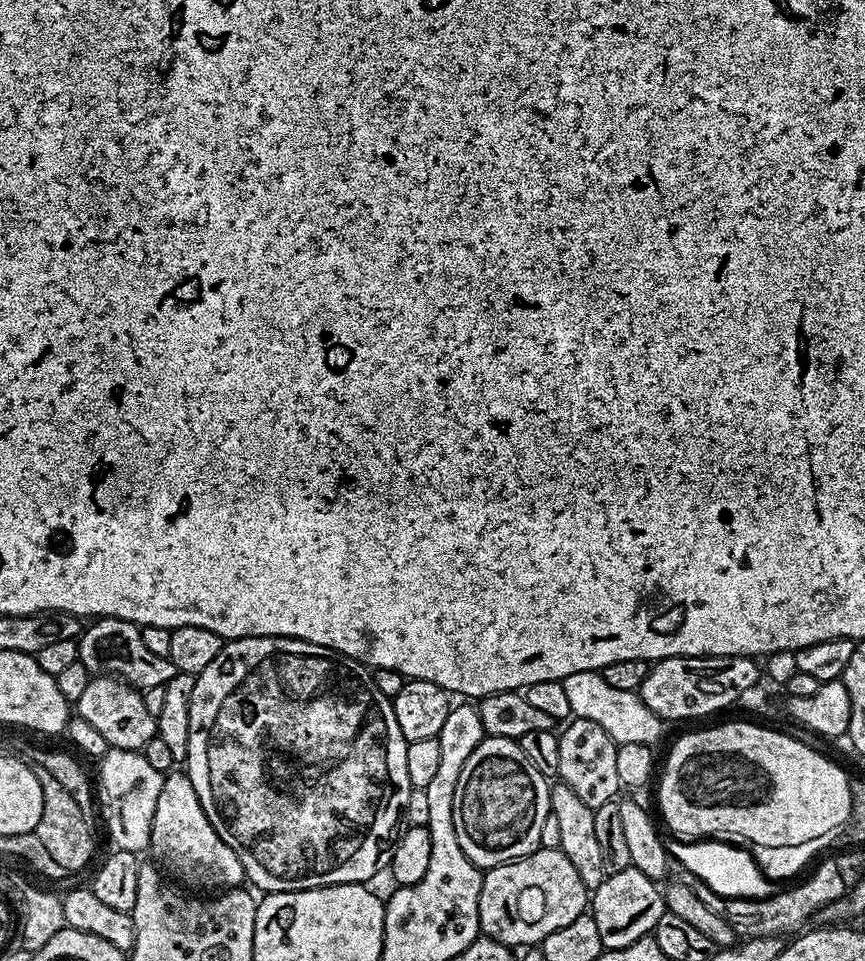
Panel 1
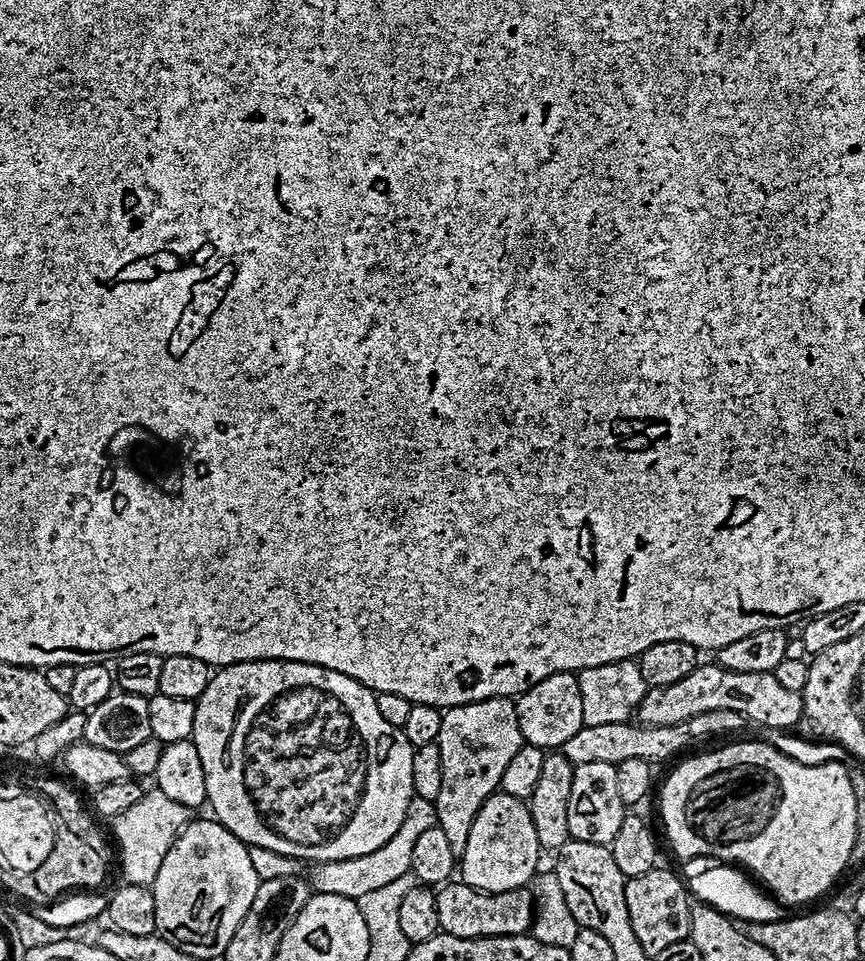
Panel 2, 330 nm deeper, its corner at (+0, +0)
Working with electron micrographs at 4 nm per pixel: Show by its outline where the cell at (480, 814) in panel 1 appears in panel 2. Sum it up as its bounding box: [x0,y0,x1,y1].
[458,792,542,892]

